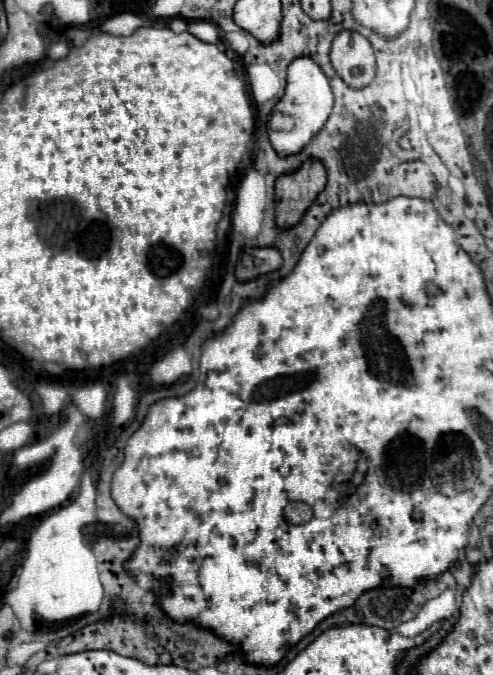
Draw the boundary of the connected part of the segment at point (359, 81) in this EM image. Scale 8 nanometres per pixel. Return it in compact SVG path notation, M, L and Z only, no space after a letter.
M341 31L331 43L331 63L349 87L365 87L375 77L375 53L367 37Z

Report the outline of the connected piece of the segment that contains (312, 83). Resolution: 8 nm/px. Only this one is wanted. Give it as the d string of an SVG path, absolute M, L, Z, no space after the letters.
M311 57L293 59L289 69L287 69L285 95L279 99L277 109L283 111L283 113L289 113L295 119L295 127L291 131L273 131L273 129L269 129L269 141L275 147L275 151L279 155L299 153L309 143L309 139L315 137L321 131L321 127L329 119L331 107L333 107L333 93L331 93L331 87L329 87L329 79L325 77L319 63L313 61Z

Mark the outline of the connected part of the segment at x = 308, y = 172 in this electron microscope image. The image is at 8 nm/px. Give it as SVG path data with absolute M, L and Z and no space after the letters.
M307 159L303 165L291 173L283 173L275 181L275 217L279 227L291 227L301 217L303 211L315 201L315 197L325 189L327 173L319 159Z

